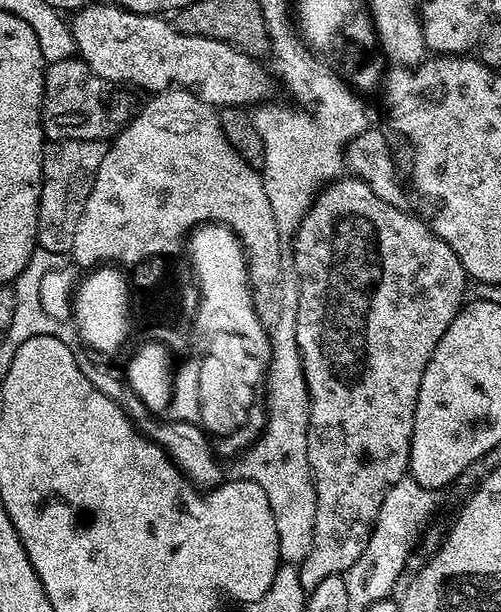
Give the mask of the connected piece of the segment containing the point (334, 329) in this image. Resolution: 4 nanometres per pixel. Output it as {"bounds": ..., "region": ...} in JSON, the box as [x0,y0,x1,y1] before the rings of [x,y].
{"bounds":[294,178,468,590],"region":[[[338,178],[327,183],[314,197],[313,204],[304,214],[301,226],[294,233],[294,272],[298,275],[298,314],[296,318],[296,346],[302,355],[302,372],[306,376],[306,389],[310,391],[310,429],[308,430],[308,462],[314,478],[316,494],[316,522],[312,534],[312,550],[303,558],[298,568],[298,580],[303,588],[309,590],[320,586],[324,578],[341,576],[364,554],[364,546],[368,546],[368,538],[374,529],[376,518],[380,514],[380,506],[388,494],[388,490],[396,482],[407,475],[410,467],[410,443],[414,429],[414,411],[416,398],[420,390],[420,378],[424,378],[424,370],[436,350],[442,335],[456,318],[458,309],[463,307],[466,296],[468,277],[460,258],[447,244],[434,235],[431,225],[426,224],[418,216],[406,212],[401,207],[390,205],[378,198],[370,185],[357,178]]]}

